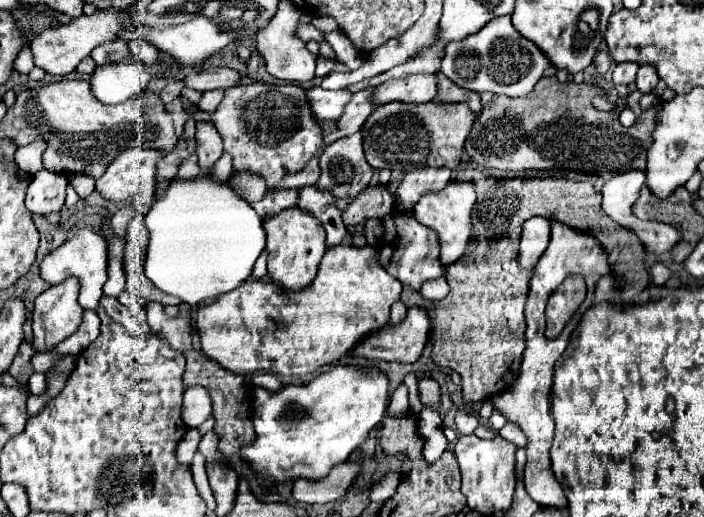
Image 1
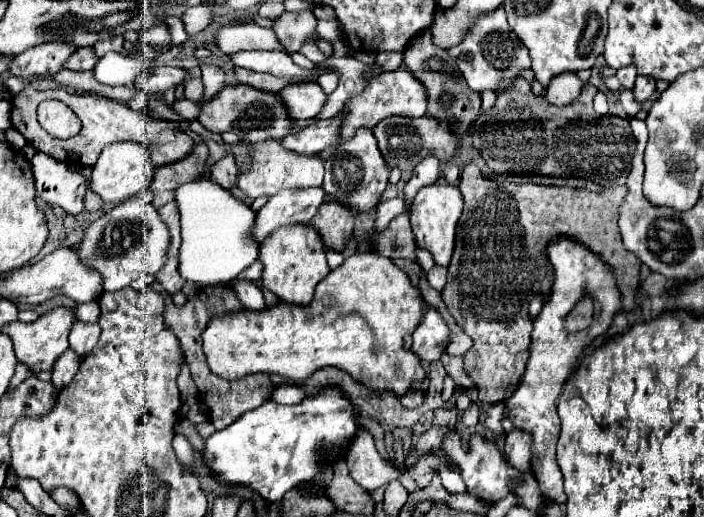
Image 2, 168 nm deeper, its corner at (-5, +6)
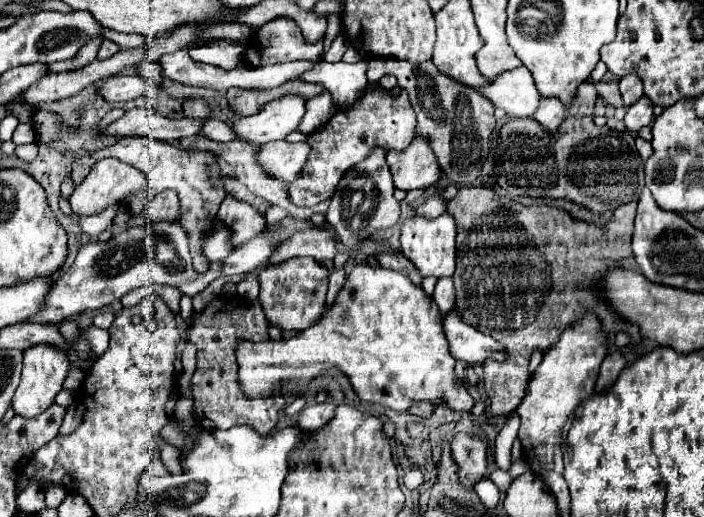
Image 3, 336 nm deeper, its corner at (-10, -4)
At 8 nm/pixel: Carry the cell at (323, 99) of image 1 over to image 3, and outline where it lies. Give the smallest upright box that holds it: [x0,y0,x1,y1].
[232,94,306,144]

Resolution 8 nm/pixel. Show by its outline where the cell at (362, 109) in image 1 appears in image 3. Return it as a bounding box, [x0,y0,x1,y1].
[260,142,310,182]

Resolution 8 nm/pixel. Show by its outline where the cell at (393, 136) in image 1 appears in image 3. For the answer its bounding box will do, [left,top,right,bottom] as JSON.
[388,136,442,190]

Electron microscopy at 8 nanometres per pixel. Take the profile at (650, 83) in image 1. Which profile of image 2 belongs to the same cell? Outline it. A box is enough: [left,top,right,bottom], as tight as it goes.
[633,76,655,102]

